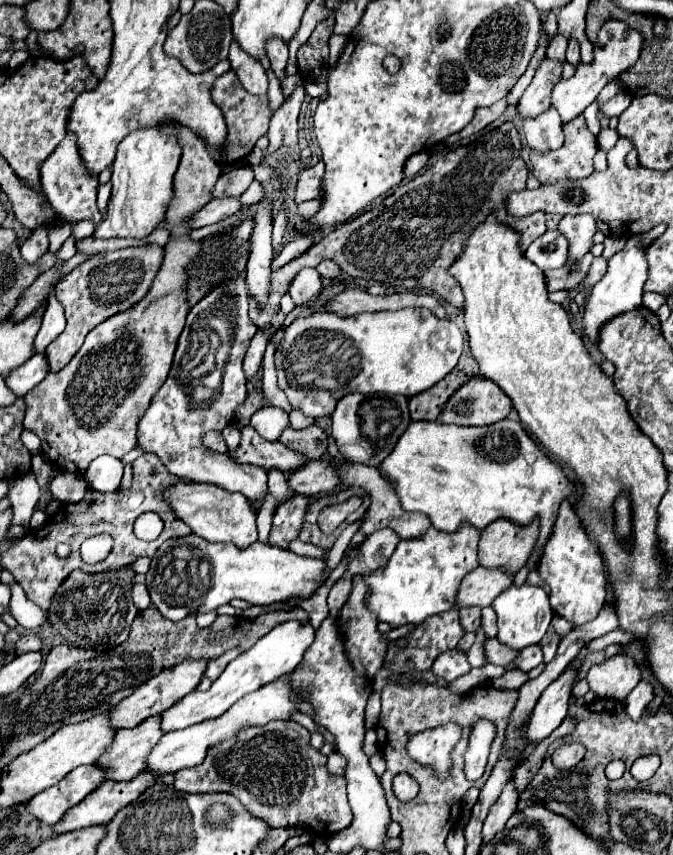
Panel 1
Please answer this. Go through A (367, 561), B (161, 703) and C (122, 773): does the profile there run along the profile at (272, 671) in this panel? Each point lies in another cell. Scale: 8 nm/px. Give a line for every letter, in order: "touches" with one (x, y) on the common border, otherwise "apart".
A: apart
B: touches (178, 700)
C: touches (160, 723)

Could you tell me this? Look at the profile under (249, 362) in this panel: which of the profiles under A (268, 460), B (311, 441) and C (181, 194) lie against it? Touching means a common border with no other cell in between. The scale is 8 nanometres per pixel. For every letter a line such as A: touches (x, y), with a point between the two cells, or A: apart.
A: apart
B: apart
C: apart

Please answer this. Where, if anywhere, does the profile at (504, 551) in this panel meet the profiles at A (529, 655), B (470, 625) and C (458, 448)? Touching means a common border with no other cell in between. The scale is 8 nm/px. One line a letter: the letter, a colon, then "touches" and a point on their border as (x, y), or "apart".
A: apart
B: apart
C: touches (511, 520)

